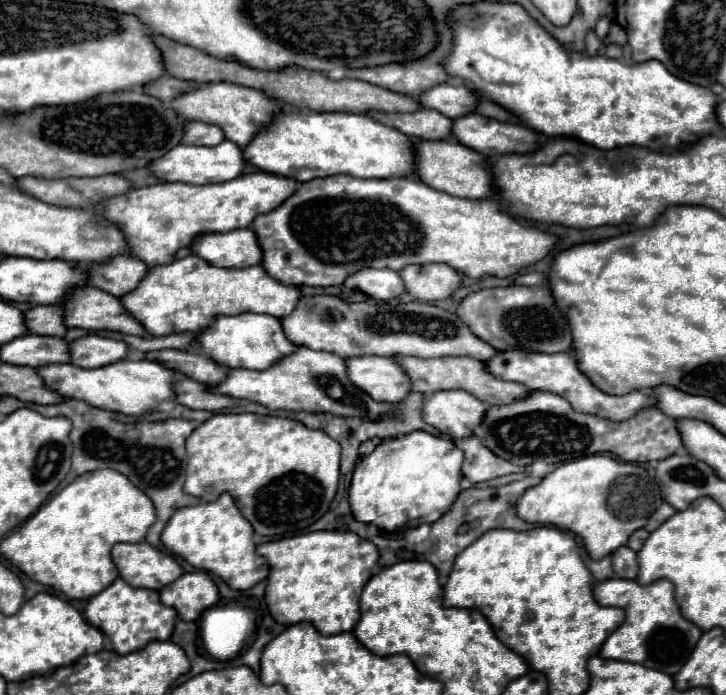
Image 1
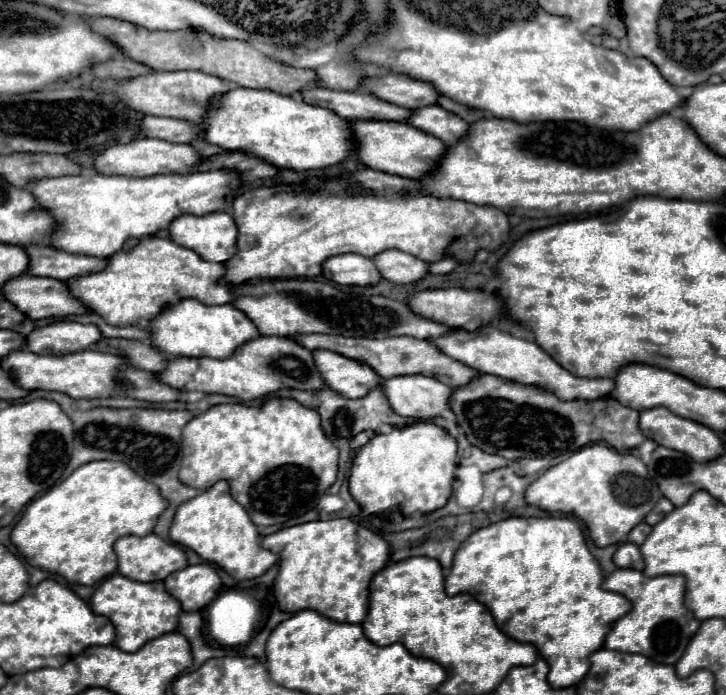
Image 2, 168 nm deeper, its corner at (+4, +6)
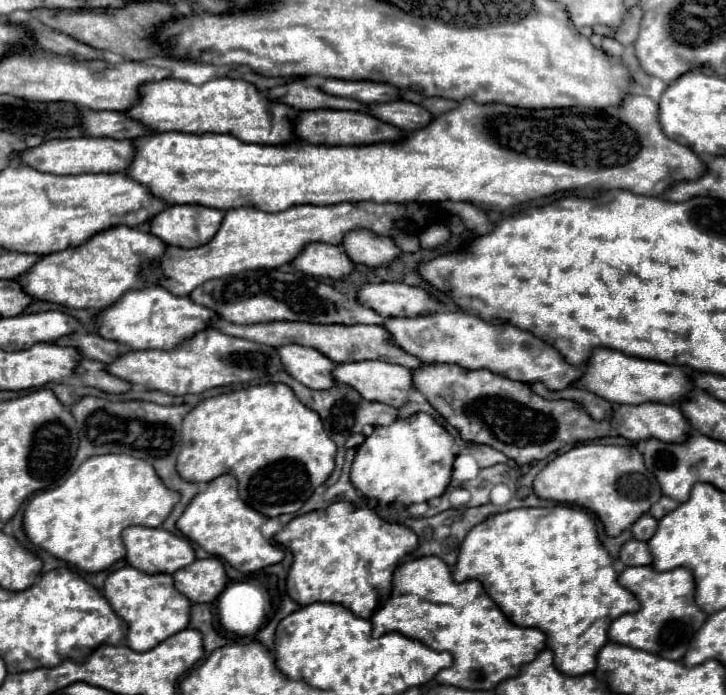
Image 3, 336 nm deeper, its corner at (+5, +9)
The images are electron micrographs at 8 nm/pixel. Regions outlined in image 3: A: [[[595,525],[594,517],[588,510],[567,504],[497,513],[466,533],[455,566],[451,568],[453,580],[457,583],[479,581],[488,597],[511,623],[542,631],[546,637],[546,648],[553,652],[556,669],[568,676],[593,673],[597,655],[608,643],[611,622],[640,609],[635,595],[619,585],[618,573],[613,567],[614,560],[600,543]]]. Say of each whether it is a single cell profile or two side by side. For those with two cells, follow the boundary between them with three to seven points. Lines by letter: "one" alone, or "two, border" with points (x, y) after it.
A: one

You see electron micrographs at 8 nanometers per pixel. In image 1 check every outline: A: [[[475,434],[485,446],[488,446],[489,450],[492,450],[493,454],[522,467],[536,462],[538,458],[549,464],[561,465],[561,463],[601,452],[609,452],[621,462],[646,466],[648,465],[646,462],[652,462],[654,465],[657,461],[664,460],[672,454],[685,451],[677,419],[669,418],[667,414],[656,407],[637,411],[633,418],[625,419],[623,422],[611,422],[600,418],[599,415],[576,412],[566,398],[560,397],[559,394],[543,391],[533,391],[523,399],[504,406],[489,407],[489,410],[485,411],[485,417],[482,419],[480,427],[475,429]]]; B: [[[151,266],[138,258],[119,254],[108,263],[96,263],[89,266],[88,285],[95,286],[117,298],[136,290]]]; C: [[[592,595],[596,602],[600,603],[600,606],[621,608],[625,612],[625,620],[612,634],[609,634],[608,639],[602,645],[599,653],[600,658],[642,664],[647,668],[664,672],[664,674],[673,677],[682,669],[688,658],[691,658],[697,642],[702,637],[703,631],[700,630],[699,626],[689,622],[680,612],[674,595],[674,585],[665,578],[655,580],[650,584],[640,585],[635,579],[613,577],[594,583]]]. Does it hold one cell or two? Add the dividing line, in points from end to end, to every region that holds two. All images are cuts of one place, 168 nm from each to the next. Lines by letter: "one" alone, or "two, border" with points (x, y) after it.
A: one
B: one
C: one

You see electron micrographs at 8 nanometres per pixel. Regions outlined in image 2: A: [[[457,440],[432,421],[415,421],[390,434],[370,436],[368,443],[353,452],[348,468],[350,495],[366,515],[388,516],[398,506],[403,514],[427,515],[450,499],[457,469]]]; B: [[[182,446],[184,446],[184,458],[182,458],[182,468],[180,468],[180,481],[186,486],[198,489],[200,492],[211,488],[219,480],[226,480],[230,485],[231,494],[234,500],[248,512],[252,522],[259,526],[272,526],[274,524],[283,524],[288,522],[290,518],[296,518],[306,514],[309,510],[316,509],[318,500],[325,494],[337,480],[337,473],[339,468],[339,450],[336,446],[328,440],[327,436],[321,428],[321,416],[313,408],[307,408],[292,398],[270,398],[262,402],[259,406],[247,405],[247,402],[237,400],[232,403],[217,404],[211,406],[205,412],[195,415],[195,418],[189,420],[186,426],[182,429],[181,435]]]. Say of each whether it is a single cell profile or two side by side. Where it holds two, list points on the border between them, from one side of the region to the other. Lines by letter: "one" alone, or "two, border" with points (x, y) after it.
A: one
B: one

